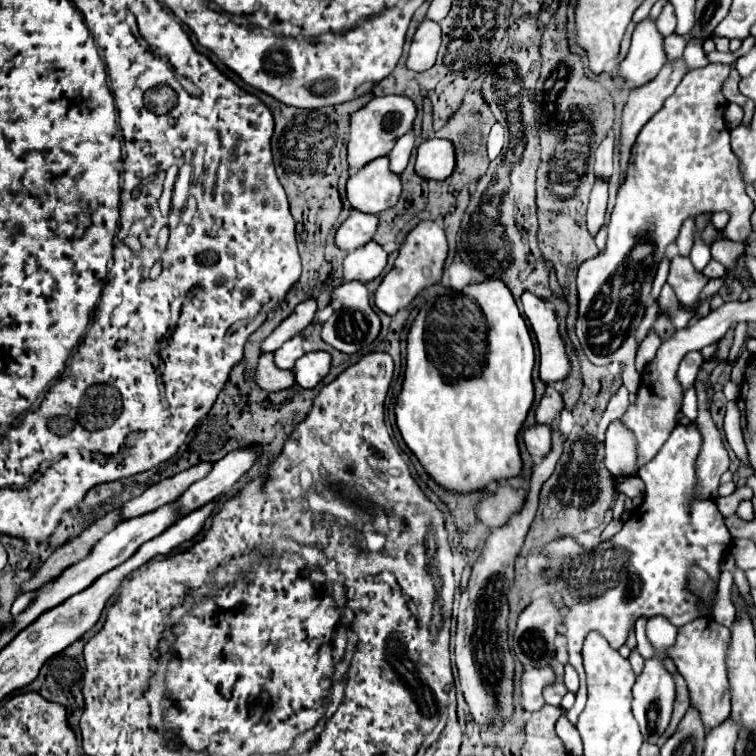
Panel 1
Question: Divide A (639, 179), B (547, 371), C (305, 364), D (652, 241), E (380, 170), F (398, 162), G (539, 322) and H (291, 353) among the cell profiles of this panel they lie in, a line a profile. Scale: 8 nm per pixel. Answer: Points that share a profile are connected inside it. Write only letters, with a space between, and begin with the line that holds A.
A D
B G
C
E
F
H

